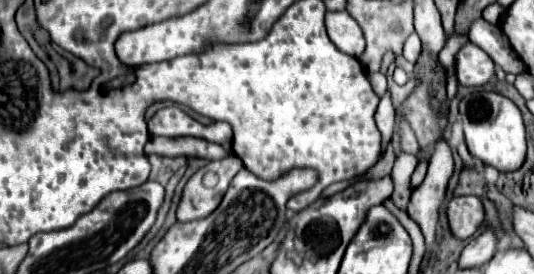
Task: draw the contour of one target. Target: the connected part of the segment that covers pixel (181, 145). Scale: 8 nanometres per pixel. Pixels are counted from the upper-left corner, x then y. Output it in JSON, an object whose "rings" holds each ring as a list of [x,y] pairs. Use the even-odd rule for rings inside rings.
{"rings":[[[150,138],[146,144],[146,154],[196,156],[206,160],[222,160],[230,156],[230,152],[220,144],[212,144],[202,138]]]}

